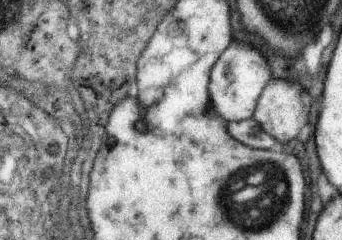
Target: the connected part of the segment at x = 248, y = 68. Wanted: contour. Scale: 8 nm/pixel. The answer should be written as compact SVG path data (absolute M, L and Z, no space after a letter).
M235 42L227 48L227 56L219 60L219 68L215 68L215 76L210 76L210 103L219 116L226 122L243 121L254 116L259 96L265 84L272 80L267 60L247 42Z

